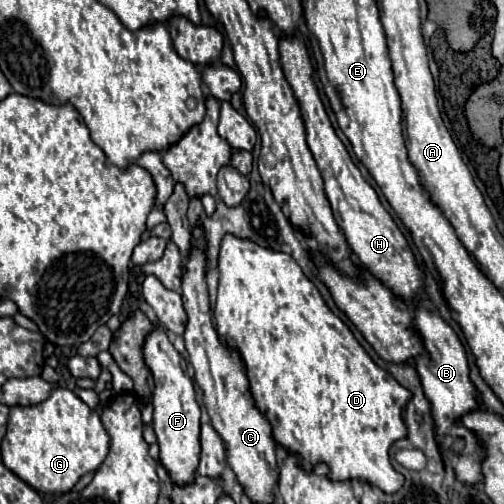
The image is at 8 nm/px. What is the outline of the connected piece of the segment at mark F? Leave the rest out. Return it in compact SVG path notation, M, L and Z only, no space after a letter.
M155 323L155 329L147 335L143 345L143 357L147 367L153 373L155 389L153 389L153 429L157 435L157 443L161 447L161 463L167 467L173 483L191 483L195 469L199 465L199 419L201 407L195 397L193 379L187 375L187 361L173 347L161 323Z

